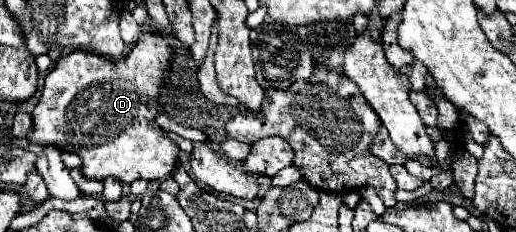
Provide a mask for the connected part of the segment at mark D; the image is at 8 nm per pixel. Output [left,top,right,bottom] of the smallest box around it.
[28,34,180,184]

